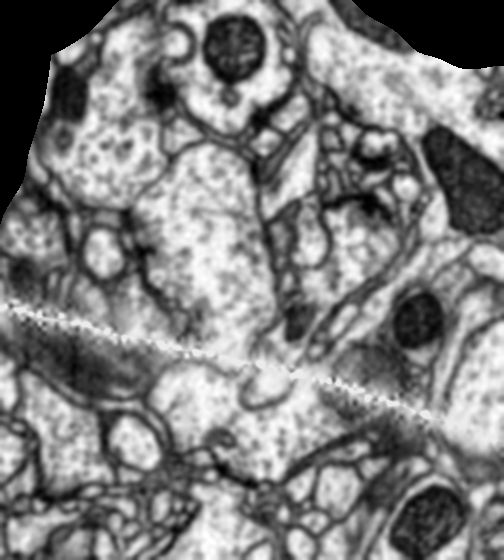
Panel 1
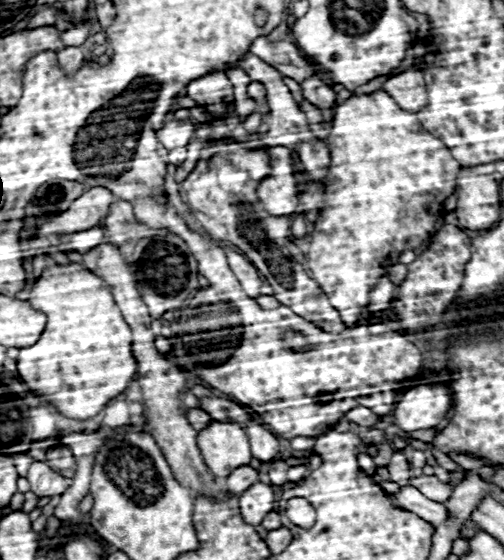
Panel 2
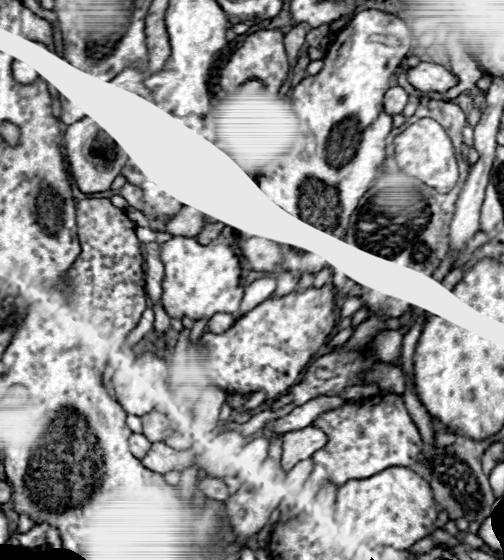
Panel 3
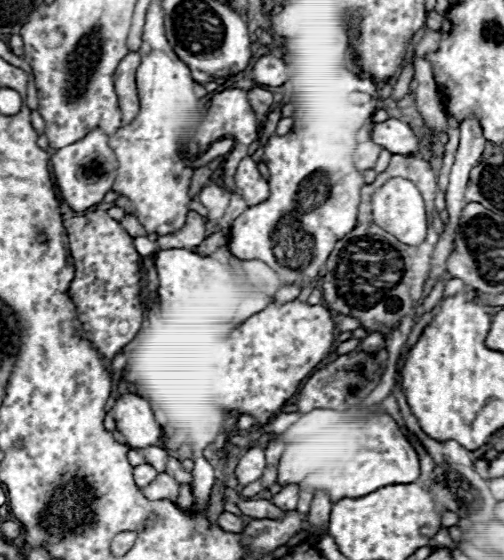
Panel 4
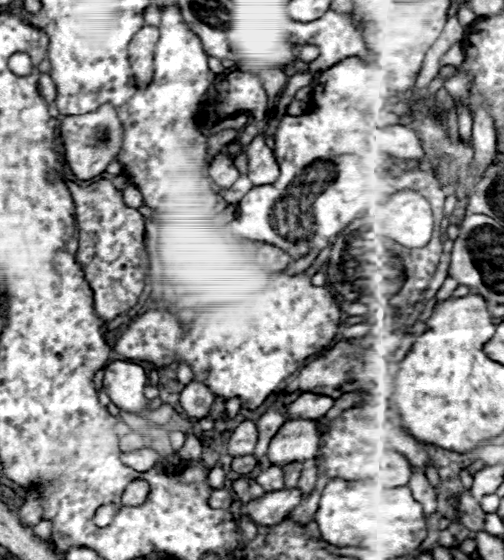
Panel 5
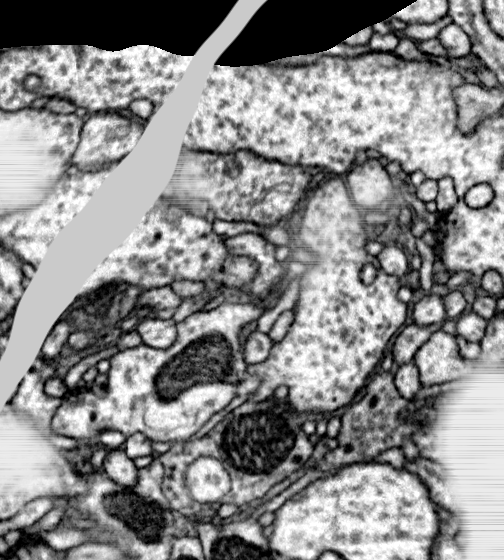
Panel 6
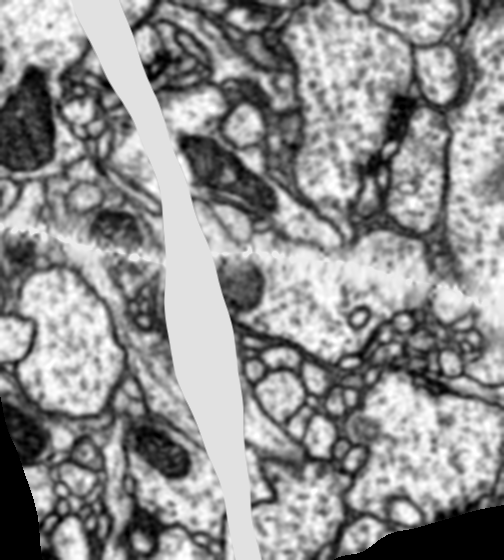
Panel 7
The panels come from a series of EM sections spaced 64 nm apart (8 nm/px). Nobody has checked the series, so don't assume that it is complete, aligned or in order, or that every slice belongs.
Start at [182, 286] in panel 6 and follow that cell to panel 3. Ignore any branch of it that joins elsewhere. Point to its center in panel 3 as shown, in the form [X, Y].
[187, 223]

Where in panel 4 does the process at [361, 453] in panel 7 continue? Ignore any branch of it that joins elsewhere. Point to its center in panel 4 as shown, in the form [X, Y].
[229, 524]

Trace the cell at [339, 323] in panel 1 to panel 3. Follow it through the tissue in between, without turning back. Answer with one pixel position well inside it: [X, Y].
[262, 255]

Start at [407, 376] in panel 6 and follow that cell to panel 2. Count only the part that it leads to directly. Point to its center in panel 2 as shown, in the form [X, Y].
[199, 419]

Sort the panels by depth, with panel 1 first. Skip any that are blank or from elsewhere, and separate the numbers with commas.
1, 2, 7, 6, 5, 4, 3

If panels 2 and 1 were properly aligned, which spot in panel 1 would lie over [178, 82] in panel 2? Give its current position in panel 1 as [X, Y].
[409, 136]

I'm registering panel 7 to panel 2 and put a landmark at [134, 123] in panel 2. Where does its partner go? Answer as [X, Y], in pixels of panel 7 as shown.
[40, 111]

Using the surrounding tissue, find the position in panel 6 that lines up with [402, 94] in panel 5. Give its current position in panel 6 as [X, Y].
[74, 475]

